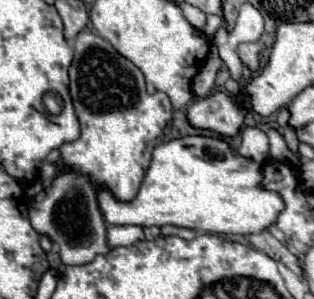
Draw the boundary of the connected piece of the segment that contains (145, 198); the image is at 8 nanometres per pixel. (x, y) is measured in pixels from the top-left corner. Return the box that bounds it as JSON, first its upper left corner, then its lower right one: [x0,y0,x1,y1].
[98,136,284,234]

